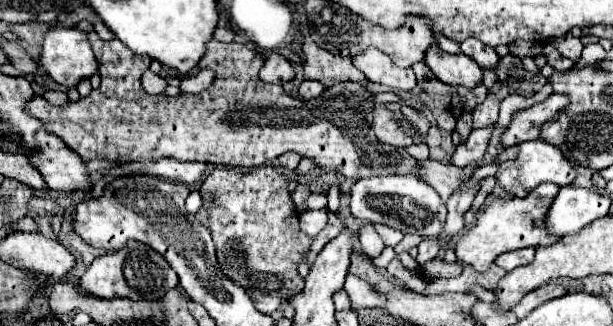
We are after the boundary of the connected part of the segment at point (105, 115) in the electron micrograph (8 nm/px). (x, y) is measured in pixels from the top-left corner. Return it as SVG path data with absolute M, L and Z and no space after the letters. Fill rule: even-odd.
M88 32L88 42L98 44L98 70L102 82L86 98L78 102L68 100L64 106L54 106L42 96L34 96L26 102L26 112L38 118L50 134L56 134L70 150L80 154L82 160L112 160L112 162L144 162L174 158L178 162L214 162L214 164L232 164L232 166L260 166L268 160L278 158L284 152L296 152L300 156L314 158L318 166L334 172L342 172L354 180L366 176L390 176L390 174L412 174L418 176L418 160L408 156L404 148L394 148L376 140L370 128L370 108L372 92L362 84L334 84L326 88L320 96L310 100L296 100L288 96L282 86L266 84L258 78L264 56L246 44L230 42L222 44L212 39L207 44L207 52L199 65L214 70L216 78L210 88L200 94L180 94L180 96L150 96L140 86L140 76L148 70L150 58L138 56L116 38L104 42L96 32Z

